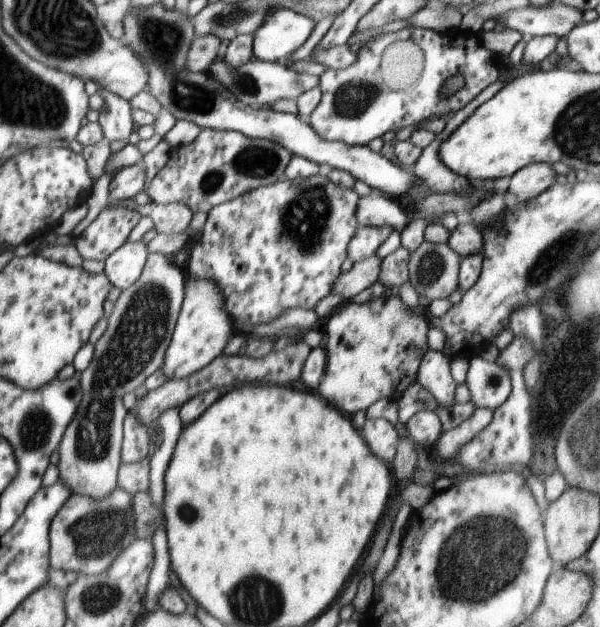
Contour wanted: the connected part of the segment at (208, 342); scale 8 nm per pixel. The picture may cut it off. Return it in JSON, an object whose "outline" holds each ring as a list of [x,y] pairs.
{"outline":[[[188,276],[187,288],[184,290],[183,308],[176,319],[175,332],[164,353],[162,374],[170,379],[180,380],[202,370],[208,363],[218,357],[222,348],[227,346],[230,336],[231,314],[224,308],[224,296],[220,296],[218,286],[212,280],[192,280]]]}

